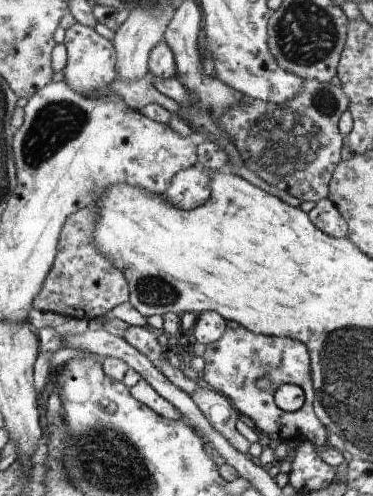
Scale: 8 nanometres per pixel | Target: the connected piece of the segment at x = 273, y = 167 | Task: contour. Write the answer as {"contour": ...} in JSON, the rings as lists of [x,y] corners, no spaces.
{"contour":[[[318,79],[305,80],[304,88],[298,93],[298,96],[291,101],[279,106],[273,102],[252,99],[242,106],[231,108],[227,113],[224,113],[223,117],[220,118],[220,126],[226,131],[227,135],[231,137],[231,140],[233,140],[233,143],[236,145],[236,148],[242,156],[243,163],[249,170],[253,171],[269,185],[273,185],[278,189],[283,189],[283,191],[287,191],[287,193],[299,198],[301,202],[314,201],[317,203],[318,201],[330,197],[330,185],[332,183],[334,171],[342,162],[341,157],[343,157],[343,155],[341,155],[341,151],[343,151],[343,145],[346,145],[346,143],[344,135],[339,131],[339,119],[341,119],[341,115],[349,109],[349,104],[350,99],[347,97],[347,94],[344,92],[341,85],[331,85],[330,82],[322,82]]]}

